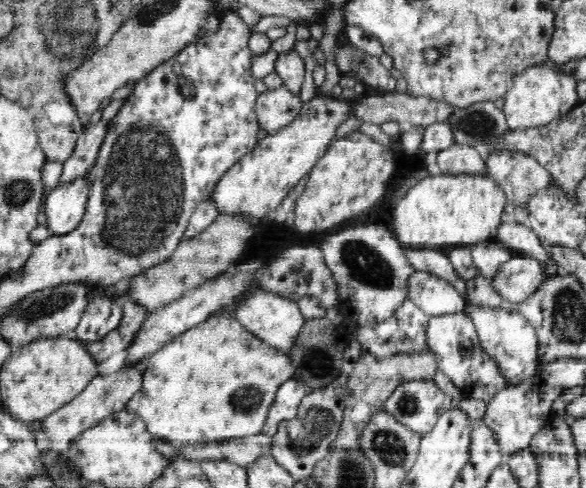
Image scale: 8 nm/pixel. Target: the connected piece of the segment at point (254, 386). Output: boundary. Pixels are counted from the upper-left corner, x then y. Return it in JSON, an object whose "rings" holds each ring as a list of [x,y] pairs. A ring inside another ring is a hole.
{"rings":[[[214,316],[162,345],[144,362],[142,390],[125,408],[145,422],[152,436],[180,448],[260,434],[281,384],[295,378],[291,357],[252,335],[234,316]]]}

